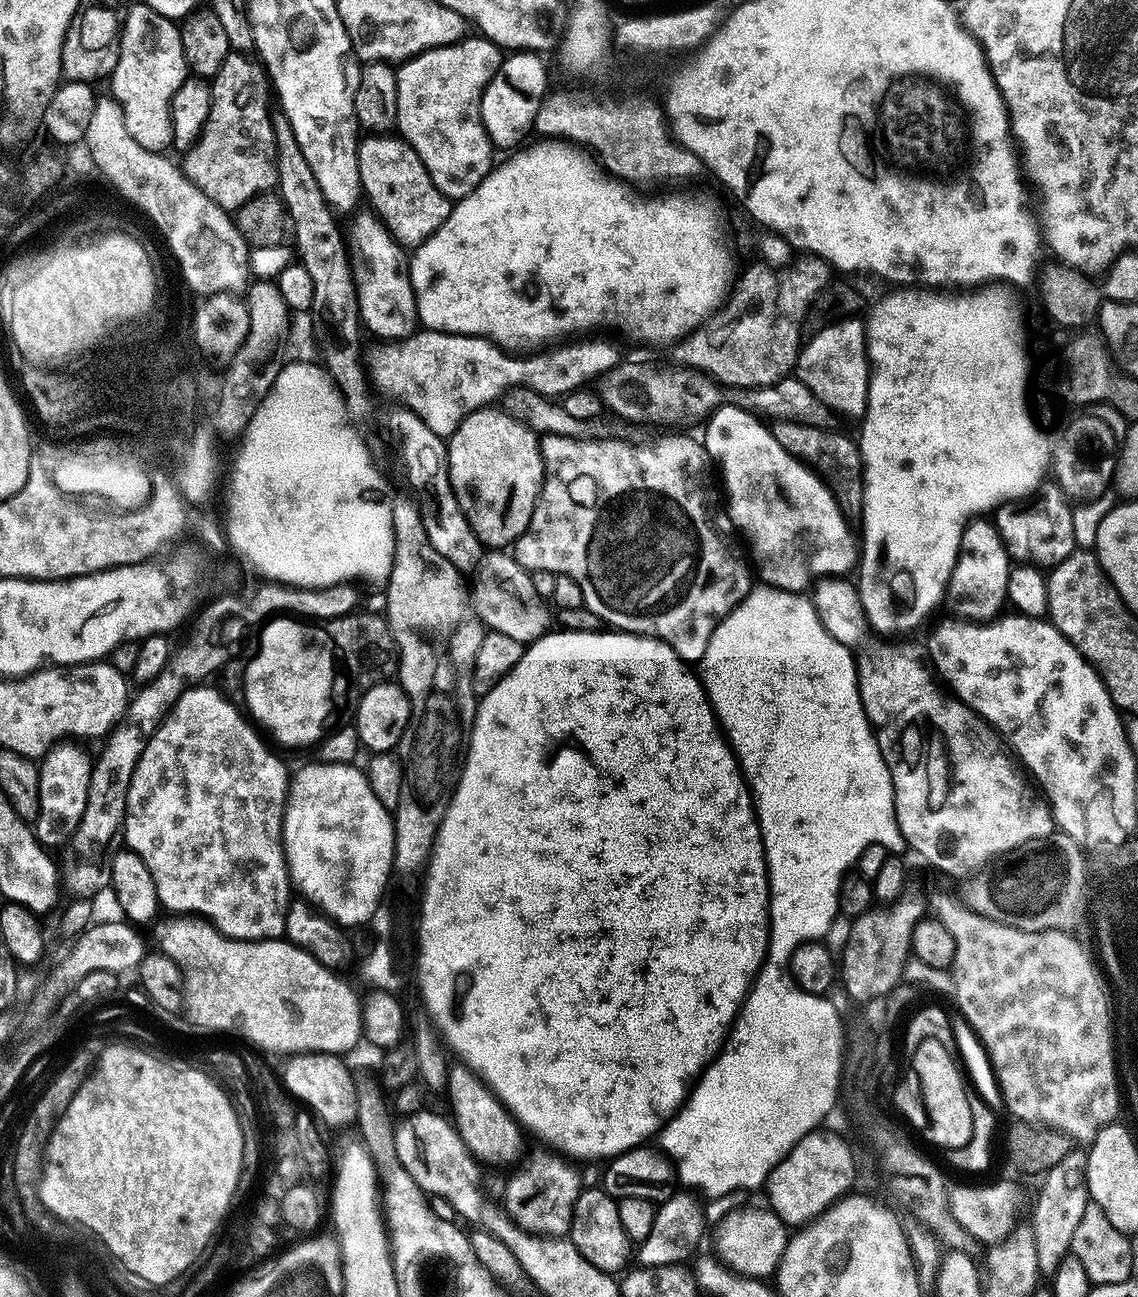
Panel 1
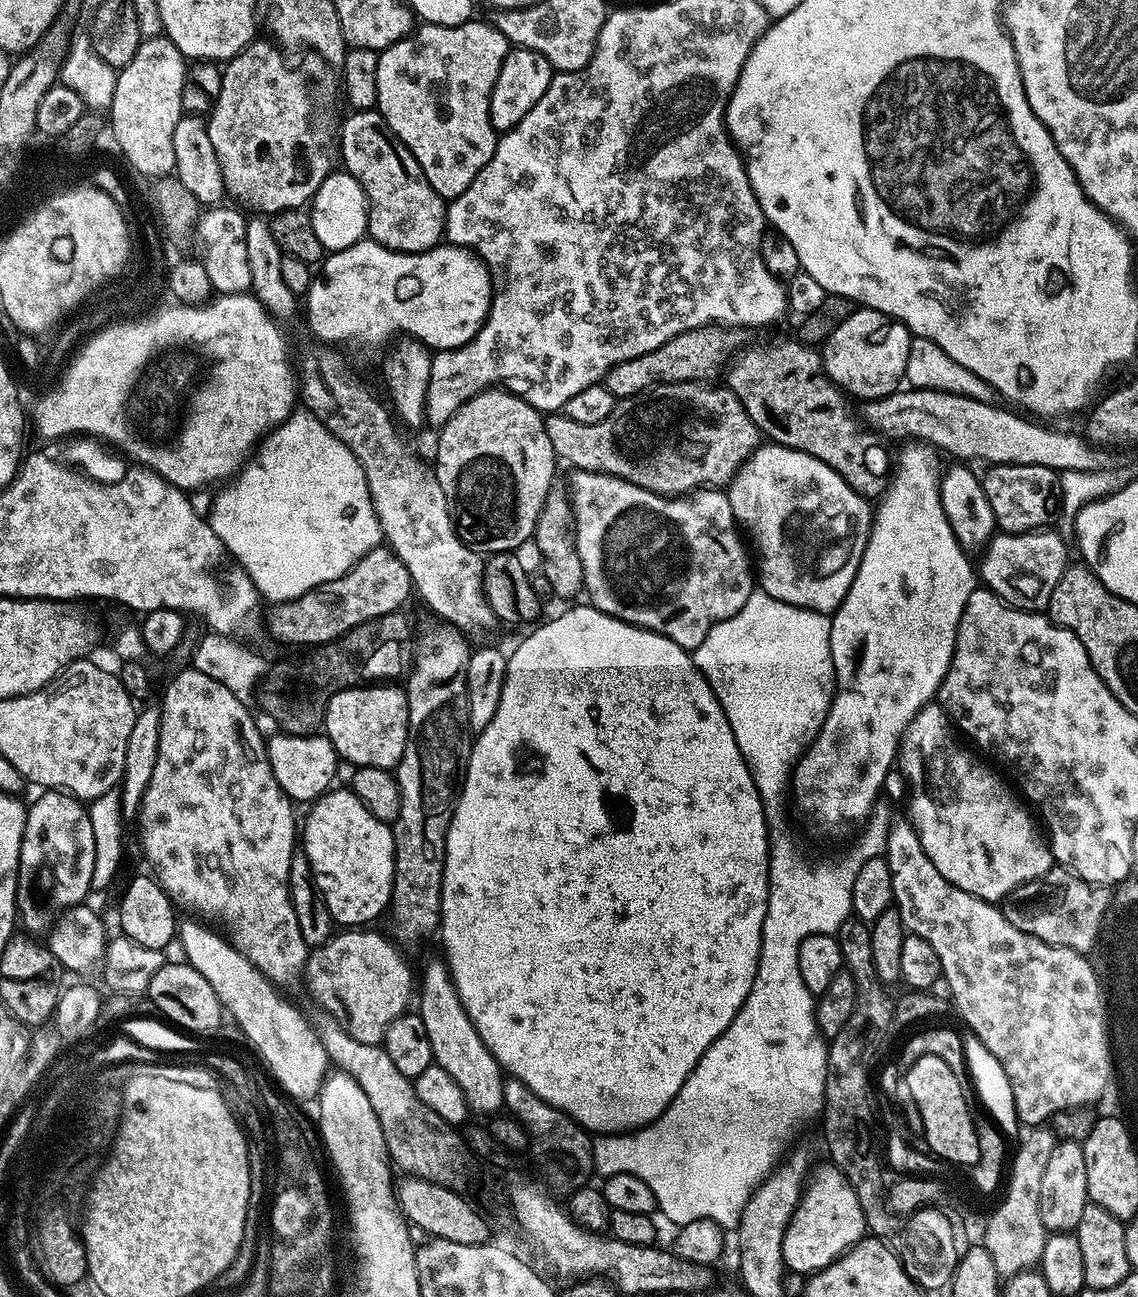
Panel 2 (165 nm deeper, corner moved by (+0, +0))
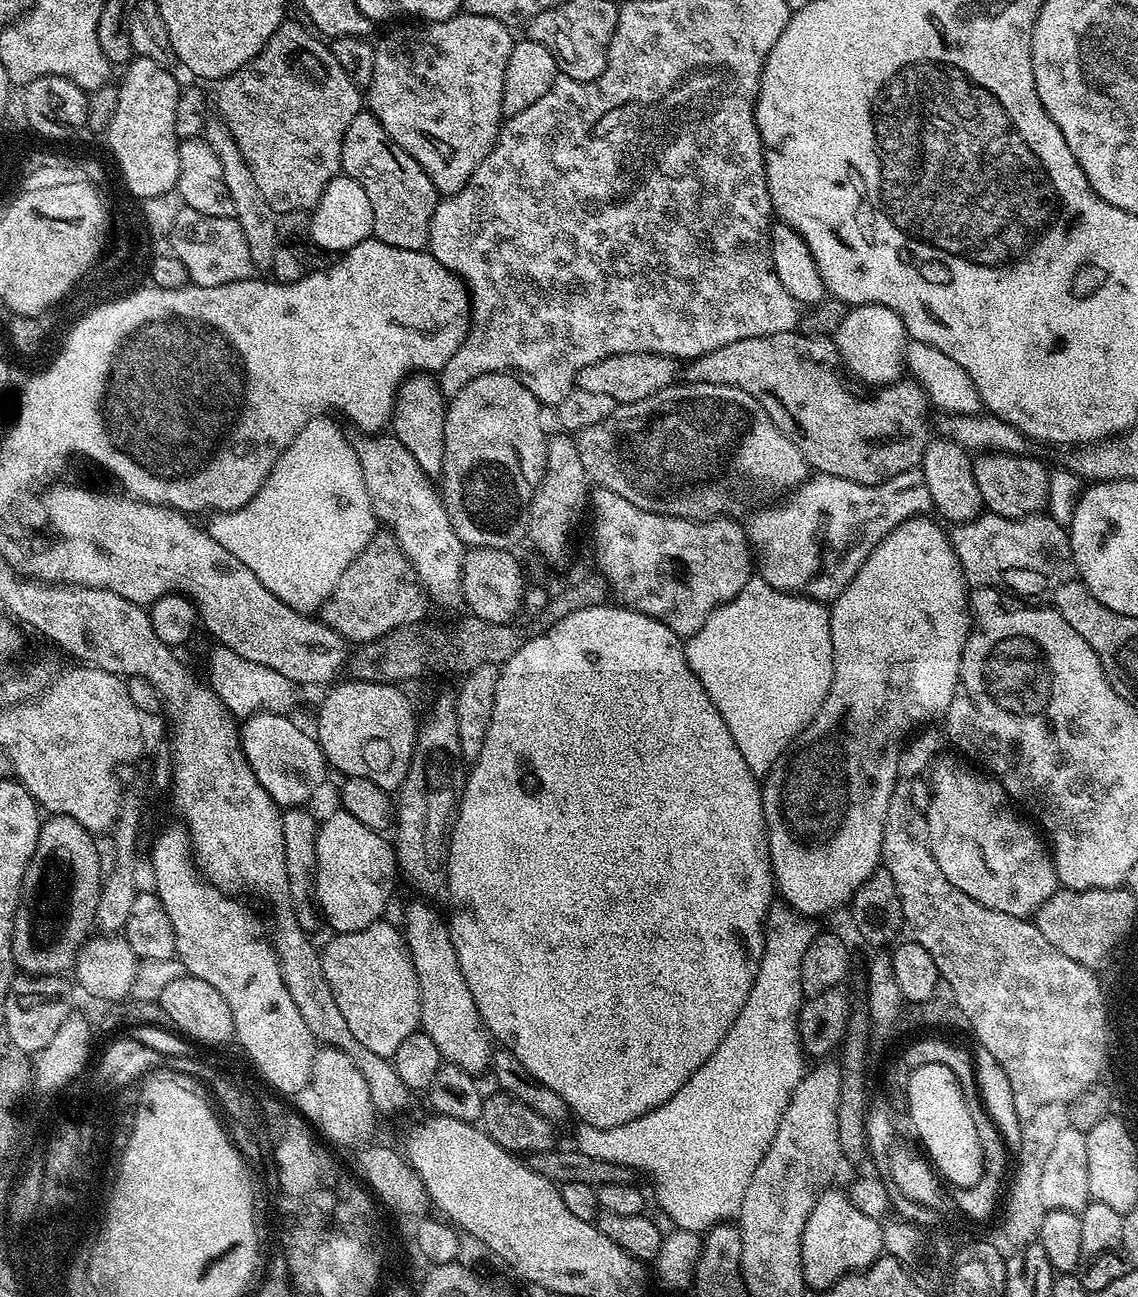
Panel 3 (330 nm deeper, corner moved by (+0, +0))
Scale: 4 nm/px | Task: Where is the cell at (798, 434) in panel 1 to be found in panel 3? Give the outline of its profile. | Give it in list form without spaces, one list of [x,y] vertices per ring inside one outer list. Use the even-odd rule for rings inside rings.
[[[799,330],[742,338],[687,361],[685,368],[688,369],[685,372],[683,369],[682,376],[687,383],[734,386],[750,394],[770,414],[772,424],[798,446],[817,473],[859,484],[881,484],[906,470],[921,467],[930,439],[927,392],[912,378],[901,378],[883,386],[869,386],[853,378],[840,359],[835,339],[806,336]],[[900,400],[912,400],[912,420],[906,409],[899,408]]]

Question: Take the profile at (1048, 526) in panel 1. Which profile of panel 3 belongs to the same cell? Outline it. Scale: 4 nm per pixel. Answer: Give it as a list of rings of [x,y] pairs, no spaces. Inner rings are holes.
[[[977,451],[972,456],[974,482],[978,482],[978,494],[982,494],[984,508],[991,515],[1019,520],[1022,516],[1043,513],[1048,507],[1049,469],[1032,454],[1001,451]]]

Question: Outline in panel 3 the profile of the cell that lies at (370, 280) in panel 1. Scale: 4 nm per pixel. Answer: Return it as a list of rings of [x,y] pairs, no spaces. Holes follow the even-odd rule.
[[[412,374],[400,384],[396,391],[396,399],[392,402],[392,418],[390,421],[391,435],[395,436],[410,454],[414,454],[414,462],[422,466],[424,473],[431,478],[436,478],[444,470],[444,413],[446,411],[446,397],[440,389],[440,381],[432,374]]]

